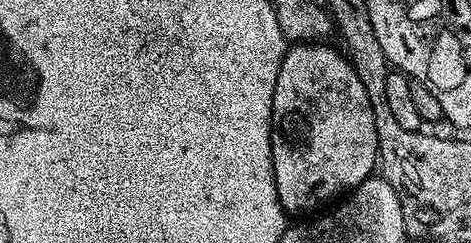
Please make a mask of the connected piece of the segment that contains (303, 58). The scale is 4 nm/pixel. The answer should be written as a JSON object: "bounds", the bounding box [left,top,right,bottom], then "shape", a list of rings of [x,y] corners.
{"bounds":[271,43,379,215],"shape":[[[329,43],[290,44],[279,67],[279,79],[275,79],[271,155],[279,203],[289,215],[305,213],[308,209],[320,210],[324,201],[332,202],[374,176],[379,165],[371,99],[367,99],[367,91],[359,83],[352,61],[338,49],[332,49]]]}

